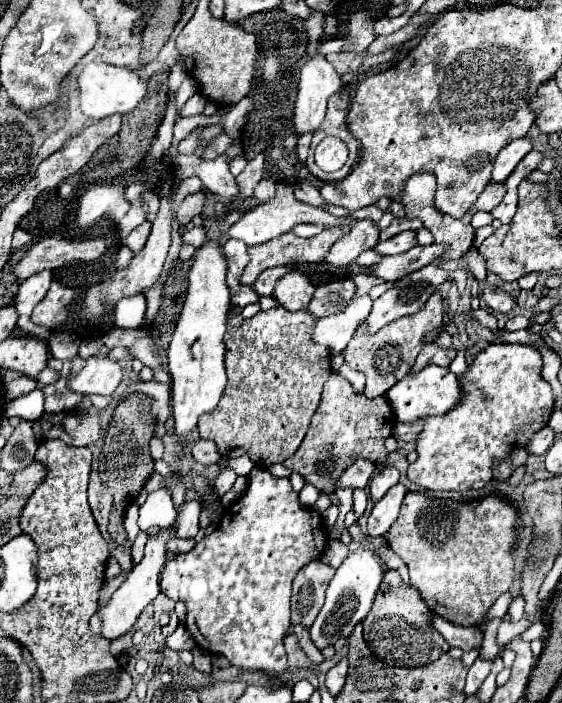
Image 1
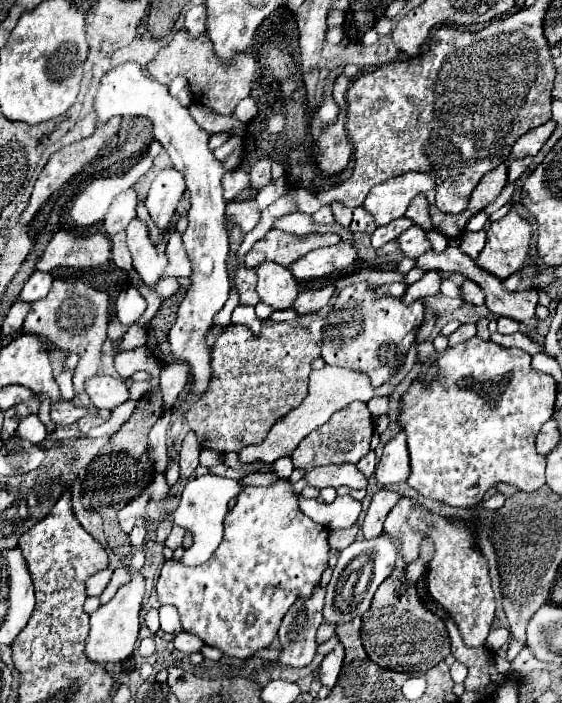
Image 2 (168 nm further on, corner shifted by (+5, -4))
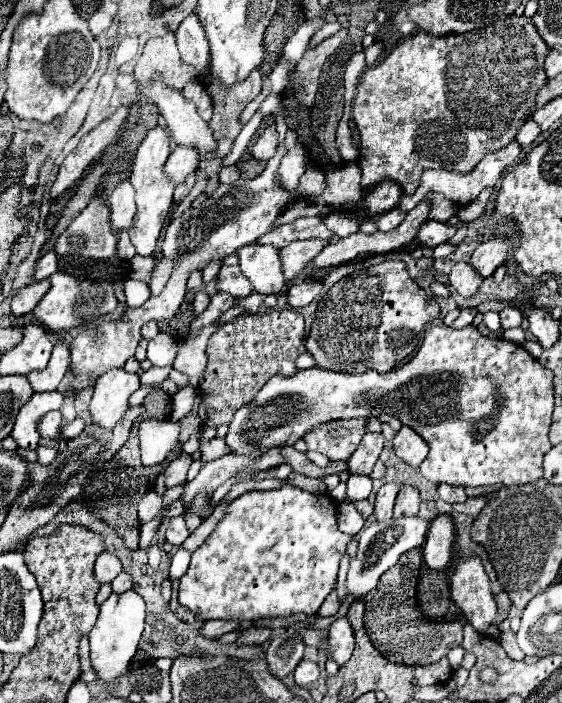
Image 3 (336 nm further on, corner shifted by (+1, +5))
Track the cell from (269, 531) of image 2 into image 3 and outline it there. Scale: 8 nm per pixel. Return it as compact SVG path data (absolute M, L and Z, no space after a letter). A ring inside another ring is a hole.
M295 486L277 490L251 490L229 504L225 518L211 536L191 554L189 570L179 578L179 604L195 614L197 620L235 620L255 622L261 618L287 618L299 612L317 614L337 580L339 560L351 540L337 528L337 506L327 494L309 494Z

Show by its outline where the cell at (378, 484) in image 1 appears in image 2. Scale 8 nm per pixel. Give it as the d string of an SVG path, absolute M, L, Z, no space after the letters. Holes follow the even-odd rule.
M397 433L385 447L383 457L377 463L375 479L381 487L389 483L401 483L409 479L409 451L407 451L407 439L405 433Z

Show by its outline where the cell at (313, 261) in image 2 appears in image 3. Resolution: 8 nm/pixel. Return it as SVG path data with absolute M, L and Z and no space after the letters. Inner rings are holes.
M305 240L305 242L293 242L287 248L281 248L279 254L285 268L285 278L291 282L301 272L305 272L307 264L315 260L327 244L329 244L327 240Z

